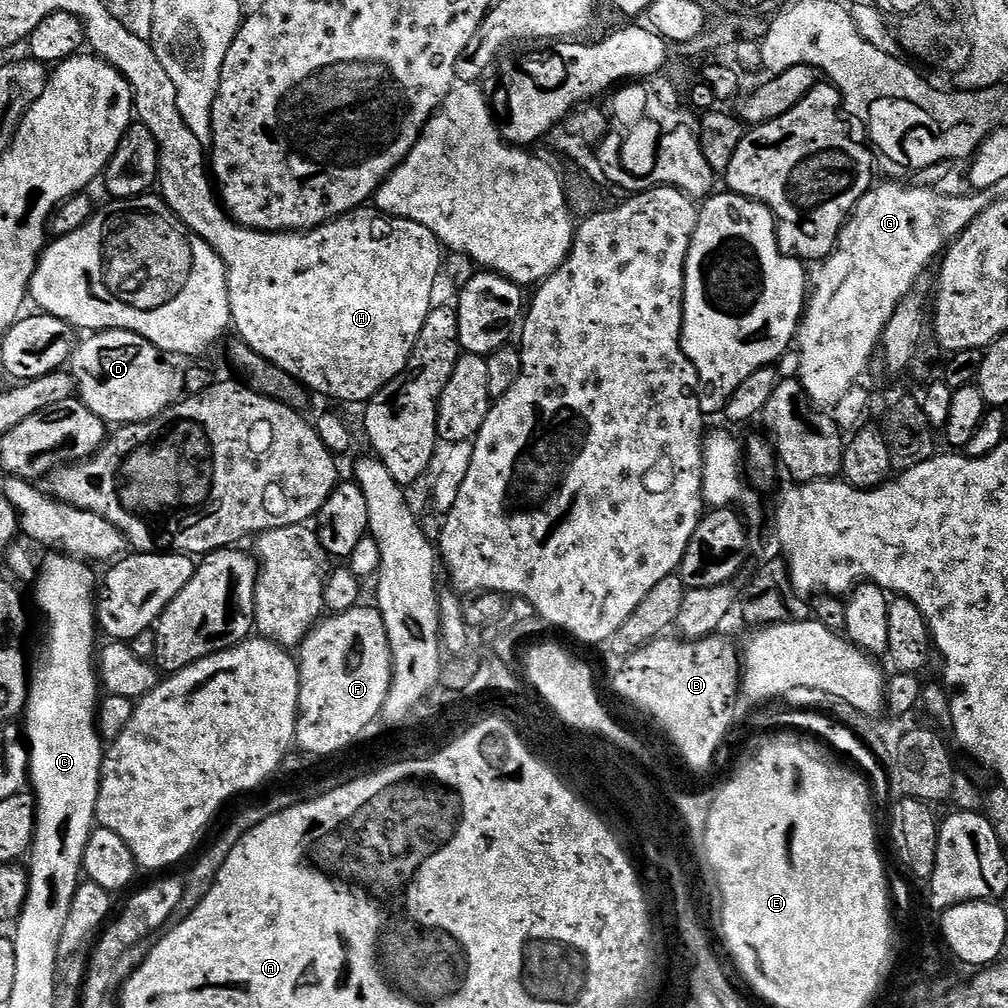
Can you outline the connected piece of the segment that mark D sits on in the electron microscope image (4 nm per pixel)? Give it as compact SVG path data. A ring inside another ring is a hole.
M109 330L97 332L81 339L76 352L71 356L70 371L76 378L79 399L98 418L104 420L108 426L123 426L125 424L141 424L161 416L167 408L171 408L177 399L178 376L172 373L169 361L146 338L136 332L118 332Z

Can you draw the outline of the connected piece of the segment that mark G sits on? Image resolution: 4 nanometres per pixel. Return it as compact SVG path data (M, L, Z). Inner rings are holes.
M884 184L881 188L879 185L860 199L854 215L844 225L836 251L823 261L824 273L821 274L820 281L817 284L815 281L810 303L798 329L798 379L800 385L808 391L809 398L825 410L832 410L860 380L859 376L867 370L872 355L875 352L877 355L881 347L887 324L894 318L900 304L915 289L916 281L928 272L928 263L936 255L939 257L961 232L965 232L990 203L989 197L984 194L947 196L944 190L937 190L935 187L909 184Z

